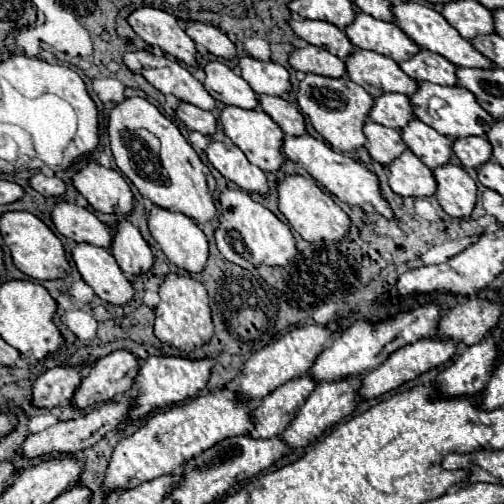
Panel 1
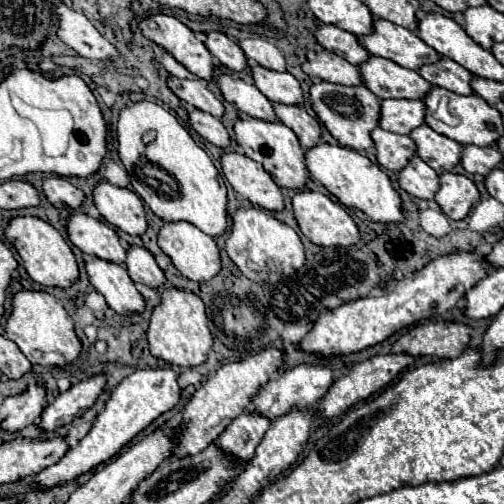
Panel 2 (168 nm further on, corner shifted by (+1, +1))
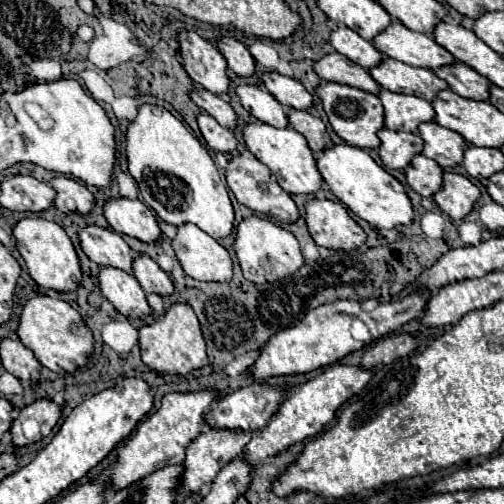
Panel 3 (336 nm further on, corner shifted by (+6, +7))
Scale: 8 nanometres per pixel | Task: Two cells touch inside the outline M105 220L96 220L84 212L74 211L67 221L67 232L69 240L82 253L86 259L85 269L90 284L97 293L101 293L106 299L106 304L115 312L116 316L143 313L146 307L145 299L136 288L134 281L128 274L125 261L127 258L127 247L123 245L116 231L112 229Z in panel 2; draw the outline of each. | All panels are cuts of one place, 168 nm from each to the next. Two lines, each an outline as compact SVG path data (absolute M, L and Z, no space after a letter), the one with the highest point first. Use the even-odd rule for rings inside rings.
M74 211L67 221L69 240L86 258L98 257L110 263L125 264L127 247L105 220L96 220L84 212Z
M98 257L86 259L85 269L90 284L106 299L116 316L143 313L145 299L128 274L125 264L110 263Z

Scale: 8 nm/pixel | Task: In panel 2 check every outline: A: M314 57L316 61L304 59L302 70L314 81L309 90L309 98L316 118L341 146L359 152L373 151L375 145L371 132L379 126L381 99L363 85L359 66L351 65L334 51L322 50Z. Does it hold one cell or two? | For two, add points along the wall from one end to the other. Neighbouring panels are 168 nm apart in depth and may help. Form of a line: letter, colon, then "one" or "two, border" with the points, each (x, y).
A: two, border (314, 81), (320, 79), (338, 84), (362, 85)

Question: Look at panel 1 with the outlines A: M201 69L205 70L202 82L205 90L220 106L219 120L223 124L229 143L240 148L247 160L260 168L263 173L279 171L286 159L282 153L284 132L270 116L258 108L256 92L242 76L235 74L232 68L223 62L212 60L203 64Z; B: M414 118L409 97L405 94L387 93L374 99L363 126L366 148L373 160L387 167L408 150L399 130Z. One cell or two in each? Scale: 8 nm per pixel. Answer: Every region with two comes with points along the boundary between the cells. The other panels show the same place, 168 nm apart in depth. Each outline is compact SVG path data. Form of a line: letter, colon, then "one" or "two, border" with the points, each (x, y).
A: two, border (220, 106), (230, 103), (247, 109), (258, 108)
B: two, border (368, 119), (383, 125), (398, 131)

